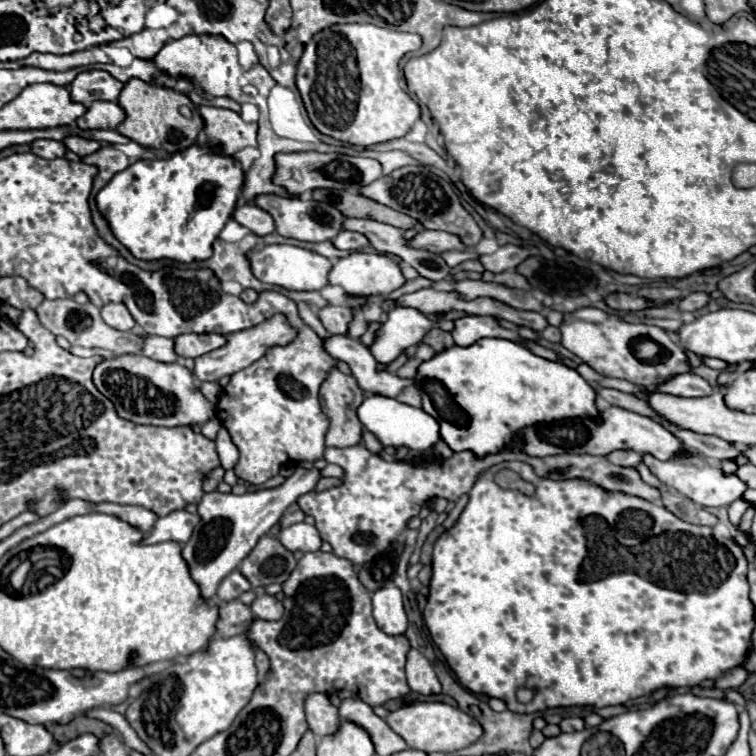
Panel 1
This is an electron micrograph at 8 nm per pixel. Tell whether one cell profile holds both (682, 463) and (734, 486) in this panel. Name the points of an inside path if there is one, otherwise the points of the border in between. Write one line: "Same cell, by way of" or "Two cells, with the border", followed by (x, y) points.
Same cell, by way of (703, 482)

